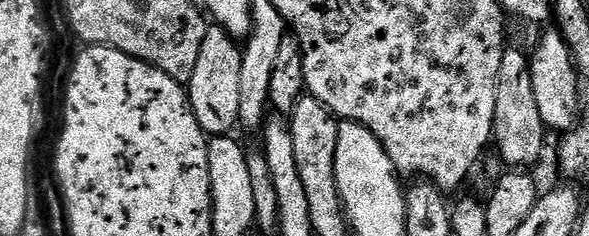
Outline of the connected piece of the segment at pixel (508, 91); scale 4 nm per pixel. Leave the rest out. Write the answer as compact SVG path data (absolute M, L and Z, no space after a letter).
M507 50L500 61L500 77L496 81L496 117L494 118L493 146L510 169L530 169L546 147L548 128L540 117L536 93L532 93L530 59L520 52Z

